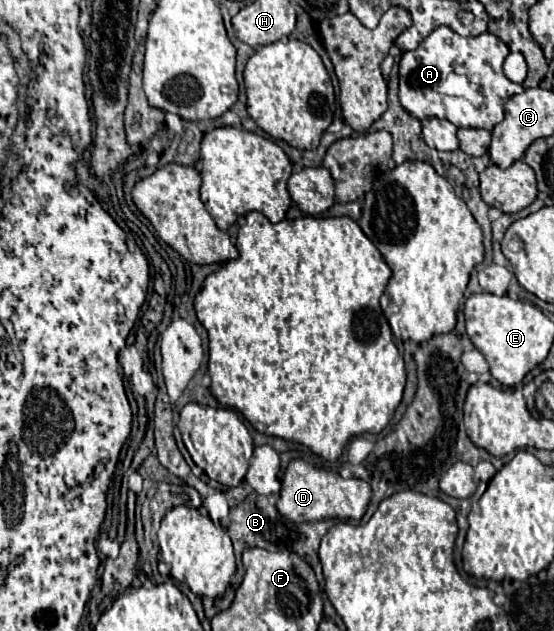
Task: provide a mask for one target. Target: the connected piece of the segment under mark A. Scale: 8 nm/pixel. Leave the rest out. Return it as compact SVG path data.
M439 26L417 46L417 50L401 56L401 106L417 120L445 118L457 128L493 130L493 126L503 120L503 104L525 90L503 74L503 60L507 54L509 48L505 42L489 32L463 38L449 26Z

